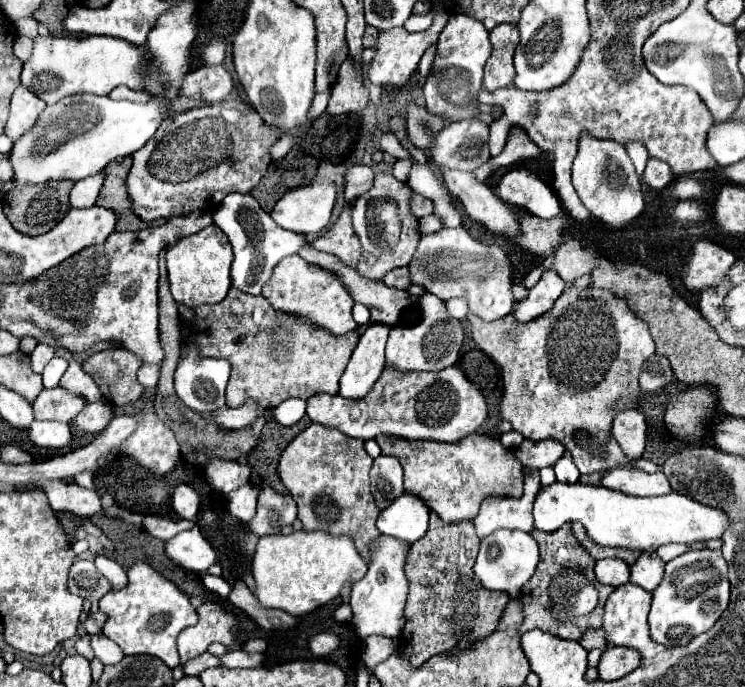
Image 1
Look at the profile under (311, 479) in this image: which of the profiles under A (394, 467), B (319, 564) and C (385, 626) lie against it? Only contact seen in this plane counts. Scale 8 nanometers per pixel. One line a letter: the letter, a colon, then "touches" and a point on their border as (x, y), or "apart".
A: touches (370, 488)
B: touches (341, 534)
C: touches (369, 549)

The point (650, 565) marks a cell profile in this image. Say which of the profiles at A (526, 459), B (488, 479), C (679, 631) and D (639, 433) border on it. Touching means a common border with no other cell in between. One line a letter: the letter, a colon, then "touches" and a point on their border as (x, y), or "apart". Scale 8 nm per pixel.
A: apart
B: apart
C: touches (662, 578)
D: apart

